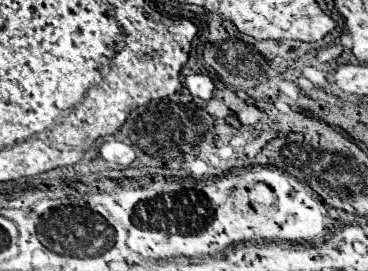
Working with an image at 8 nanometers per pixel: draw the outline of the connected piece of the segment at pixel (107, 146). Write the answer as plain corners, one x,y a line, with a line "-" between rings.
110,140
110,142
104,142
100,146
100,156
106,160
106,162
112,162
112,164
118,164
118,166
130,166
134,162
134,150
120,142
120,140

